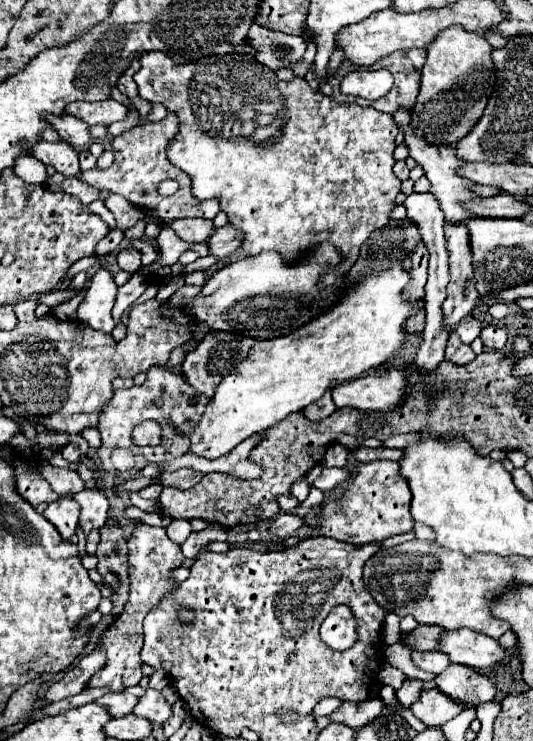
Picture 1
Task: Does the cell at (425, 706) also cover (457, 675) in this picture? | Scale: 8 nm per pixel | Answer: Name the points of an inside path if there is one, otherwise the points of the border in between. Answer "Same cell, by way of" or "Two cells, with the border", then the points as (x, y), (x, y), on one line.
Two cells, with the border (432, 685), (434, 687), (437, 687), (443, 694), (445, 694), (446, 697), (449, 697), (450, 701), (458, 702), (458, 705), (462, 705), (463, 708)

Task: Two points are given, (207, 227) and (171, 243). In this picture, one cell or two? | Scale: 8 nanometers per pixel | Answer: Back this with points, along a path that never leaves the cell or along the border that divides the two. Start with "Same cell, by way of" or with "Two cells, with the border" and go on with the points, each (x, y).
Two cells, with the border (163, 227), (172, 228), (175, 234), (181, 240), (185, 240), (185, 242), (191, 244), (206, 243)

